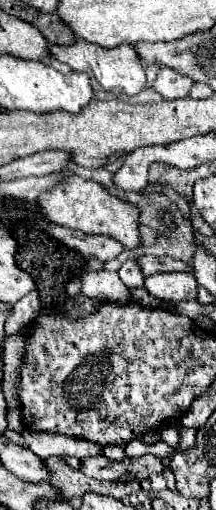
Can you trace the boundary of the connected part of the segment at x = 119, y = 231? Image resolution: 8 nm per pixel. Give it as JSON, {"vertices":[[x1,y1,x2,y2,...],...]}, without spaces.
{"vertices":[[72,176,64,180,60,186,56,186,52,192,44,192,38,198,38,204,44,212,44,216,60,226,80,230,86,234,104,234,114,240,118,240,124,248,134,250,142,246,140,236,140,210,138,206,120,200,118,196,110,194,102,184,94,180,82,180,80,176]]}

